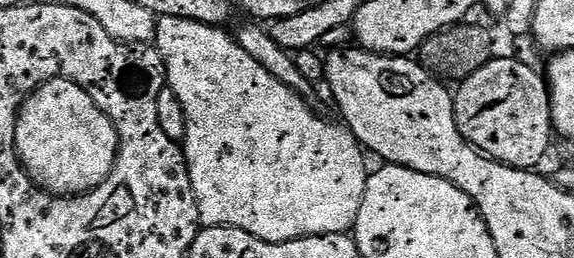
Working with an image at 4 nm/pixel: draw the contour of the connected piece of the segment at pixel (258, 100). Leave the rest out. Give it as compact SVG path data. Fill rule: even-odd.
M158 18L157 36L155 45L161 54L161 59L165 65L165 80L168 89L179 96L179 104L183 104L183 116L187 116L187 132L183 149L185 159L189 165L189 175L191 176L191 188L195 192L195 200L199 204L199 216L205 226L230 226L231 228L243 228L243 232L251 232L264 242L290 242L300 238L310 238L320 234L343 234L352 231L355 220L359 216L359 204L363 204L363 192L367 188L370 167L365 167L367 154L359 145L357 137L344 125L336 126L333 122L328 122L325 118L320 118L315 111L309 110L309 106L302 95L297 94L287 84L275 80L263 64L251 60L247 52L237 43L236 37L232 33L216 26L199 24L195 20L179 20L178 18Z

